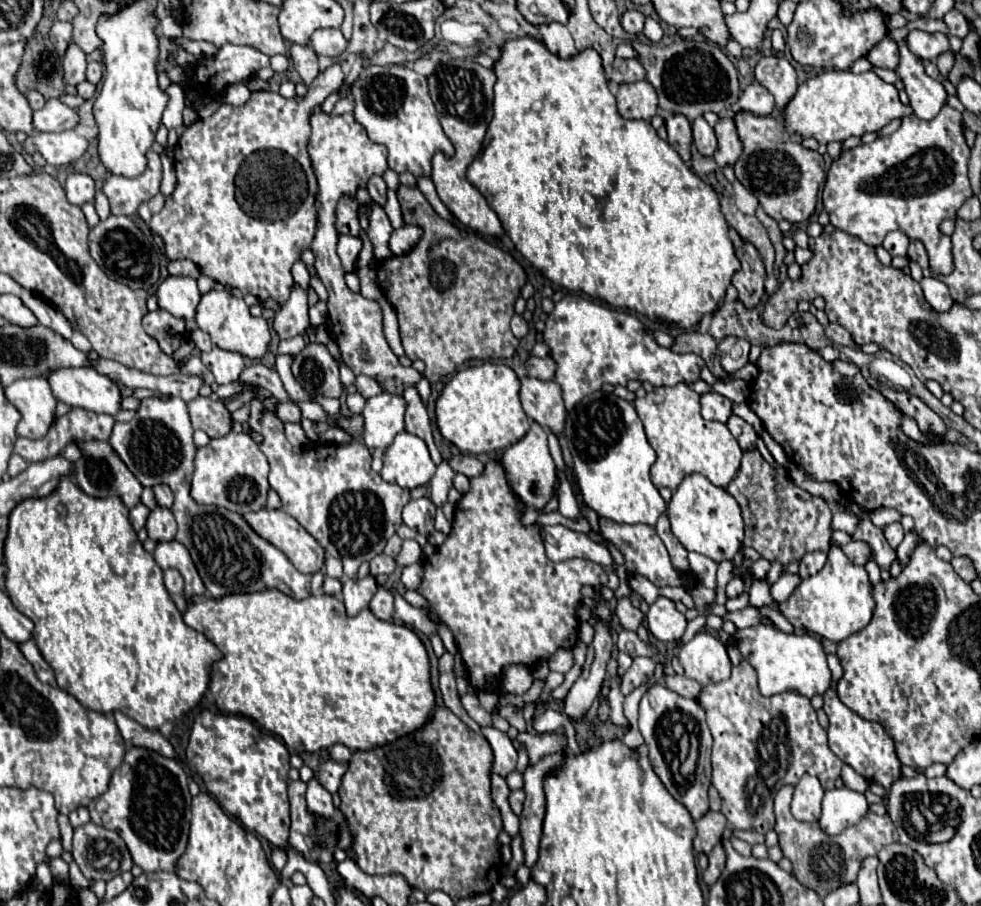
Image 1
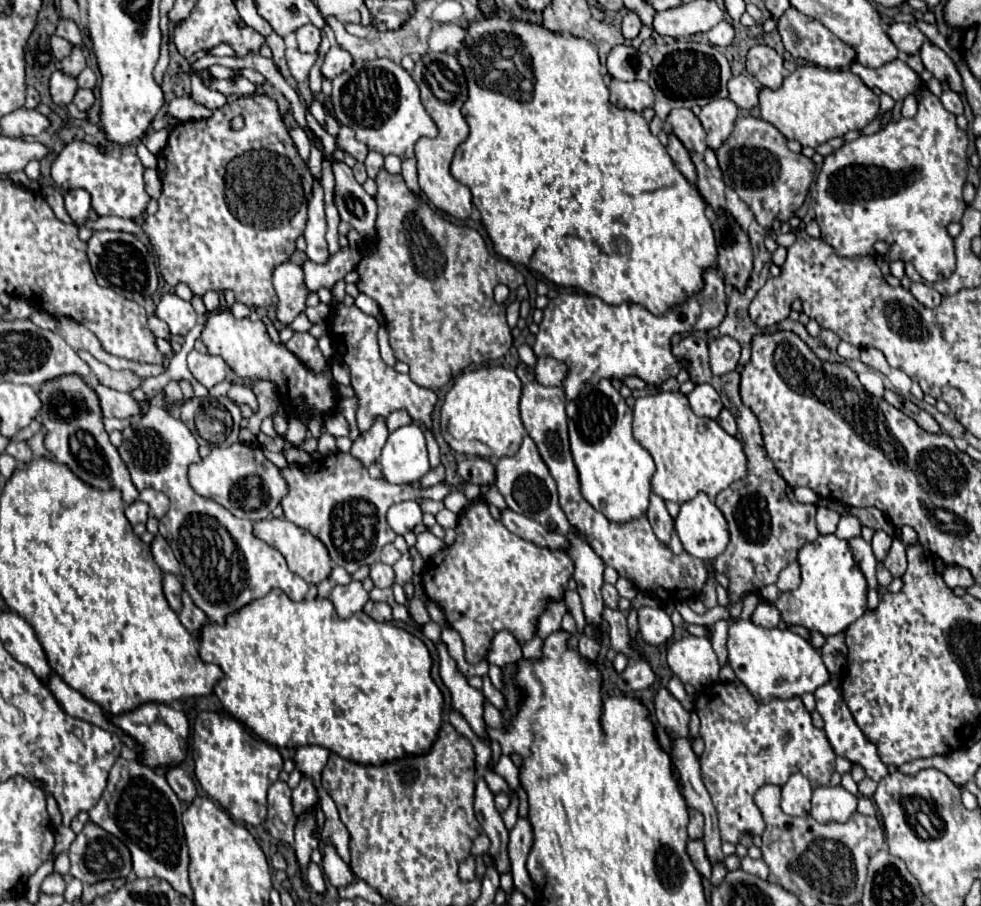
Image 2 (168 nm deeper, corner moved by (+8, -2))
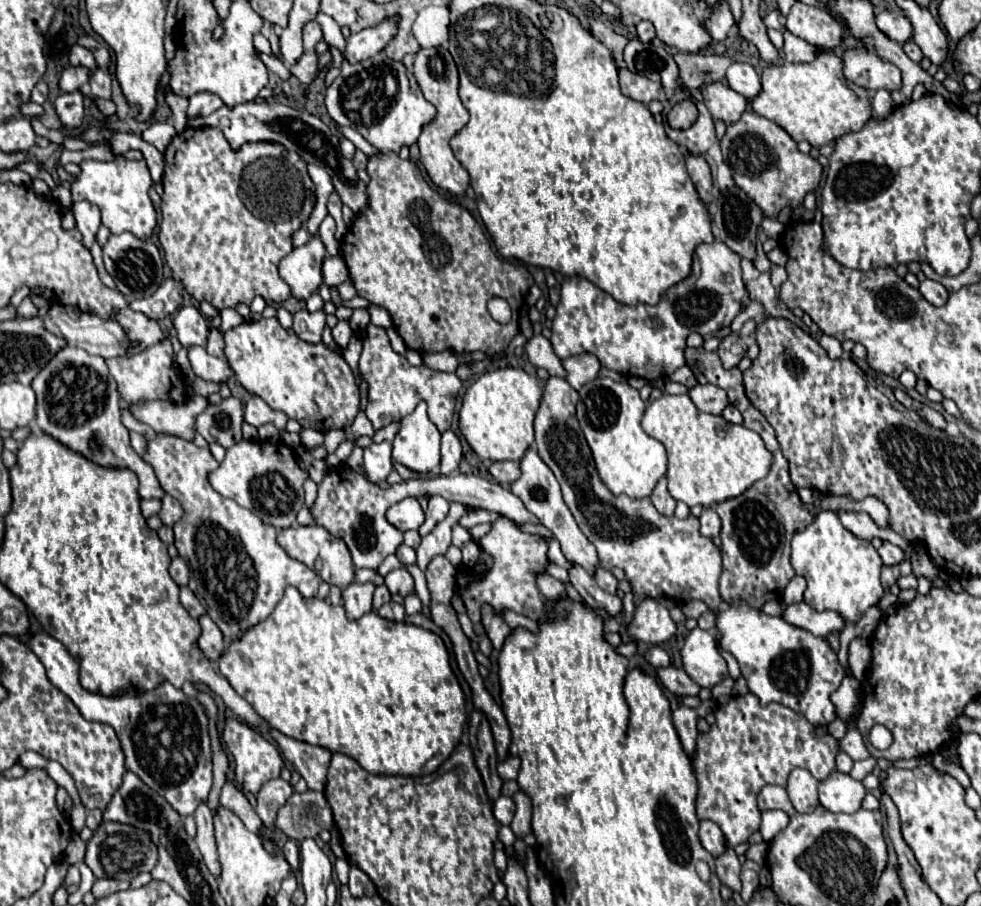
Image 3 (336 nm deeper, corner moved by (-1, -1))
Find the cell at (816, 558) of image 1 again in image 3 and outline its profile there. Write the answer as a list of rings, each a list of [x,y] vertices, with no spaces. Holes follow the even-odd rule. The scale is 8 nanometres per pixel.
[[[796,575],[796,577],[786,585],[786,589],[784,589],[784,603],[786,603],[786,605],[800,603],[800,601],[802,601],[802,595],[804,595],[804,589],[806,589],[806,579]]]

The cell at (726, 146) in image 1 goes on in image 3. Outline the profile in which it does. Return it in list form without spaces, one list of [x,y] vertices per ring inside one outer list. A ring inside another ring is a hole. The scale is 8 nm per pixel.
[[[710,83],[702,87],[702,97],[714,121],[722,119],[726,125],[734,123],[746,111],[746,99],[730,89],[726,83]]]

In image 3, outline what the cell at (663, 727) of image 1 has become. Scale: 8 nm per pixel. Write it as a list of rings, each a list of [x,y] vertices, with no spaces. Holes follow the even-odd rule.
[[[700,821],[700,841],[702,841],[704,849],[708,849],[712,853],[714,859],[726,851],[724,835],[722,835],[720,827],[716,827],[716,823],[712,823],[712,821]]]

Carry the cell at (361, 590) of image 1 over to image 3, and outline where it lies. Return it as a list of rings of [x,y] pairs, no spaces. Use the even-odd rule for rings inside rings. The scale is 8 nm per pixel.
[[[350,583],[344,591],[342,591],[342,599],[344,599],[344,609],[348,619],[360,619],[362,615],[372,611],[372,593],[374,593],[374,585],[372,583]]]

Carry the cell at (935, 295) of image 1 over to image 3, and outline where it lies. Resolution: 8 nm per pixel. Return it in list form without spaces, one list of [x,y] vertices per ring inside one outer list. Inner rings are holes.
[[[924,279],[920,283],[920,293],[926,297],[926,301],[930,301],[932,305],[944,305],[948,301],[948,291],[942,283],[932,281],[932,279]]]

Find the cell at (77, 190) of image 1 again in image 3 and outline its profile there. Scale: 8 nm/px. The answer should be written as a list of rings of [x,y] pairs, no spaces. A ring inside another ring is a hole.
[[[82,201],[82,203],[74,203],[74,219],[76,219],[76,227],[82,233],[82,245],[86,249],[92,247],[94,239],[96,239],[96,231],[100,227],[100,211],[96,205]]]

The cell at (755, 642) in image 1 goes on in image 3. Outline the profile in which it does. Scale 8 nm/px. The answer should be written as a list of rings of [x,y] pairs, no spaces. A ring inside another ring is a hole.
[[[746,601],[724,605],[716,615],[716,629],[720,647],[736,657],[748,689],[760,699],[762,707],[772,701],[782,703],[802,713],[814,727],[824,727],[836,719],[836,707],[830,695],[840,687],[844,671],[826,639],[808,635],[808,631],[792,627],[782,617],[766,615]],[[774,661],[778,661],[776,667]]]

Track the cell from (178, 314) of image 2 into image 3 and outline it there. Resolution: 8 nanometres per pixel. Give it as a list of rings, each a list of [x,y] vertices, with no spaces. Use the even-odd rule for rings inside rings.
[[[192,305],[180,307],[180,311],[176,311],[174,327],[178,331],[178,341],[186,349],[190,349],[194,345],[204,347],[208,341],[208,323],[202,317],[202,313]]]

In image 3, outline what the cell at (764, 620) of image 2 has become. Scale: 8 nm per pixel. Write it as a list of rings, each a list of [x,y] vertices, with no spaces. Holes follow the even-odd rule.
[[[794,603],[788,605],[784,615],[782,615],[790,625],[802,627],[810,631],[816,637],[826,637],[834,631],[842,631],[846,627],[846,621],[840,613],[836,611],[816,611],[806,603]]]

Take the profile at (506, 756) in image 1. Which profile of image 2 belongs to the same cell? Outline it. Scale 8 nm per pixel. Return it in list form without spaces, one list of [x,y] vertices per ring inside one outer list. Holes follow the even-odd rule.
[[[501,754],[501,758],[497,760],[497,764],[495,764],[493,772],[501,774],[501,776],[509,782],[511,790],[517,790],[517,788],[519,788],[519,770],[515,768],[515,764],[511,762],[511,758],[509,758],[509,756]]]

